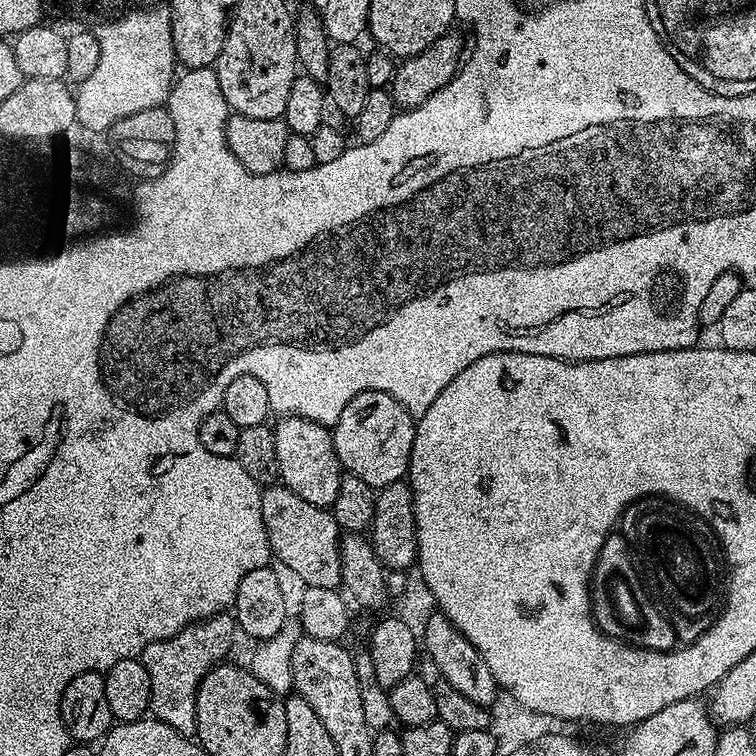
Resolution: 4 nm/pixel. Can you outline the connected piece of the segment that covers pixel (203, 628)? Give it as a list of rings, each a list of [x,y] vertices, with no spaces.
[[[225,610],[209,616],[206,620],[197,620],[187,624],[178,634],[165,640],[150,642],[140,651],[138,659],[146,666],[146,674],[150,674],[150,712],[155,719],[166,726],[178,730],[178,734],[189,738],[196,734],[196,695],[202,678],[232,648],[238,635],[235,615]]]

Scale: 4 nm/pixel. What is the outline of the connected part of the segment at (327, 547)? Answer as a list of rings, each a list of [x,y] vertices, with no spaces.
[[[273,482],[260,492],[262,502],[262,522],[266,526],[268,545],[272,547],[272,556],[281,560],[290,567],[310,588],[335,588],[341,587],[342,566],[340,565],[340,537],[342,530],[336,525],[327,508],[319,508],[294,494],[294,490],[284,487],[279,482]]]

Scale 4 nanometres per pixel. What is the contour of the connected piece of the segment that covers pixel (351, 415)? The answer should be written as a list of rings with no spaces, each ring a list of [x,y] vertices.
[[[360,392],[338,414],[338,422],[331,425],[332,441],[336,457],[340,460],[341,469],[347,475],[362,478],[362,482],[369,484],[374,490],[385,488],[399,480],[404,480],[408,475],[408,459],[410,450],[414,446],[416,426],[413,413],[407,412],[404,407],[390,394],[385,392]]]

